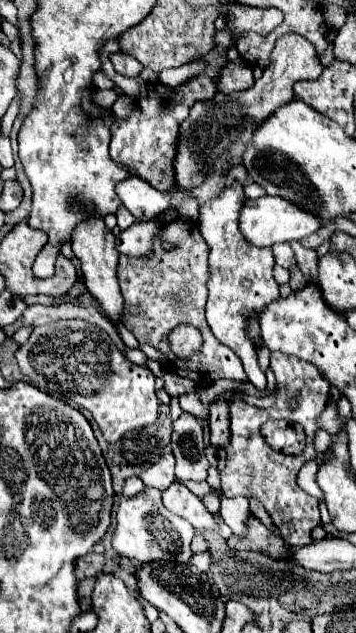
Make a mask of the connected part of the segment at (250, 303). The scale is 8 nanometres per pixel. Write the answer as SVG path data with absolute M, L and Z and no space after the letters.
M233 182L217 198L213 198L201 208L199 232L211 250L207 324L215 334L215 338L221 344L229 346L239 356L249 382L257 390L265 390L267 380L257 360L257 346L247 336L247 326L253 316L259 316L265 310L265 306L269 306L279 298L279 284L273 278L273 266L275 266L273 252L269 248L251 246L249 242L245 242L245 238L237 228L243 200L245 200L243 186L239 182Z

